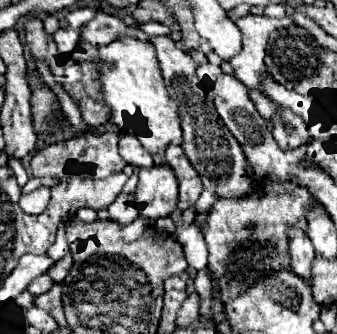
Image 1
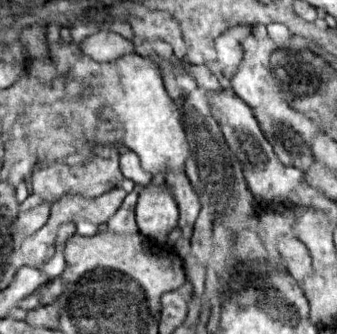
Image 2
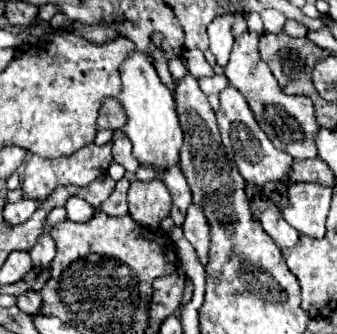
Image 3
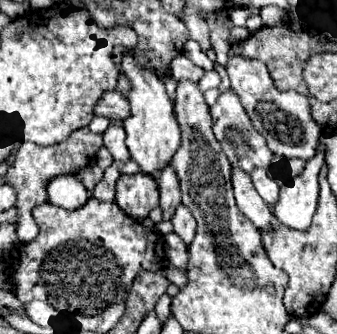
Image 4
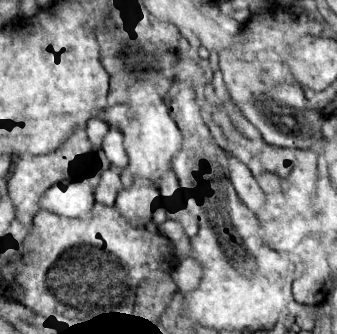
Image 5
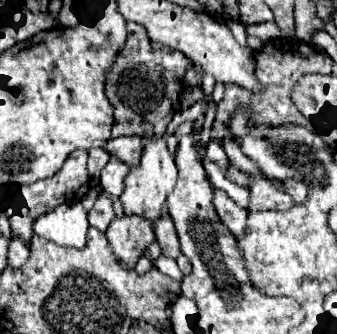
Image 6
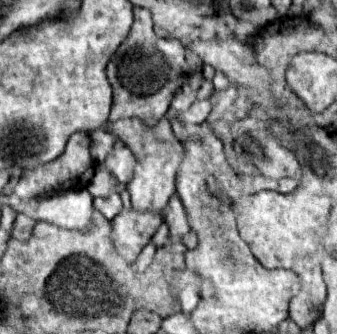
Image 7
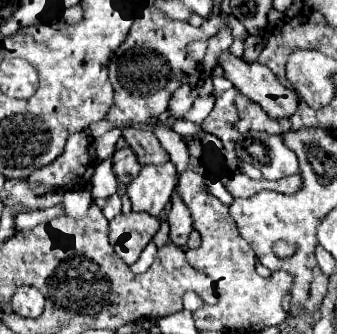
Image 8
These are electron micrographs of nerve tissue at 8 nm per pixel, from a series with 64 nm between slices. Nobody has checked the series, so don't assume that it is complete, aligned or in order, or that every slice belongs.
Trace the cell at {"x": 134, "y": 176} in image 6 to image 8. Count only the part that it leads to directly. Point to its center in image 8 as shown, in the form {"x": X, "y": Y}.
{"x": 150, "y": 193}

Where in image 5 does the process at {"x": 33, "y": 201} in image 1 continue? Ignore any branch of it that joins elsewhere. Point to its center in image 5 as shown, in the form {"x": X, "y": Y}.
{"x": 0, "y": 217}

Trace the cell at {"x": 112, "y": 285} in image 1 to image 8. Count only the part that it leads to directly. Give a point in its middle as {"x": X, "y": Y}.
{"x": 87, "y": 287}

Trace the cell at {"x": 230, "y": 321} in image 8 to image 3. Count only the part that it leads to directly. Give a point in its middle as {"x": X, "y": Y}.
{"x": 251, "y": 299}

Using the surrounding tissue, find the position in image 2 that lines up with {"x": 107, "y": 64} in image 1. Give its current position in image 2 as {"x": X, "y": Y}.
{"x": 109, "y": 80}

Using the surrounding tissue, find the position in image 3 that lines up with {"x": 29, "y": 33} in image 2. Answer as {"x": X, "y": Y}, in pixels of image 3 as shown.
{"x": 22, "y": 19}

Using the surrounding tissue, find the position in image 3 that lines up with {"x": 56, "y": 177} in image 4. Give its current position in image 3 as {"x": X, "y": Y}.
{"x": 67, "y": 193}

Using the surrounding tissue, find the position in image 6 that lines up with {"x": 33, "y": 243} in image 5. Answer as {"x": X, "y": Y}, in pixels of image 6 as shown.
{"x": 30, "y": 271}

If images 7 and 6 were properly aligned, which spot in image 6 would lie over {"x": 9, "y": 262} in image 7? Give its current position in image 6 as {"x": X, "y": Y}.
{"x": 8, "y": 280}

